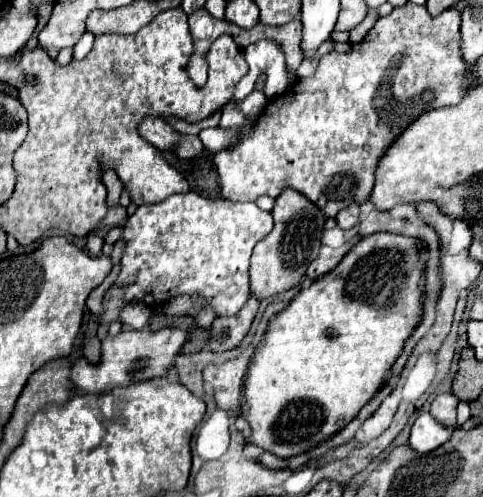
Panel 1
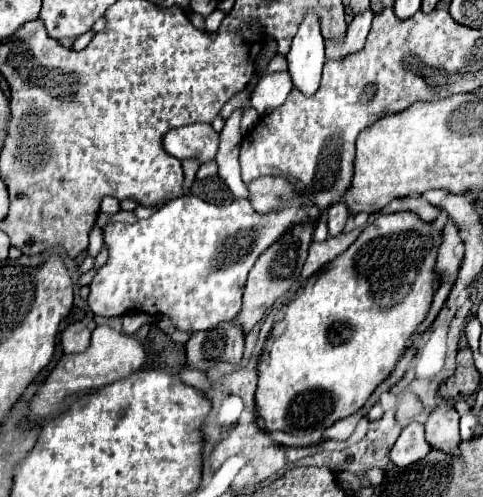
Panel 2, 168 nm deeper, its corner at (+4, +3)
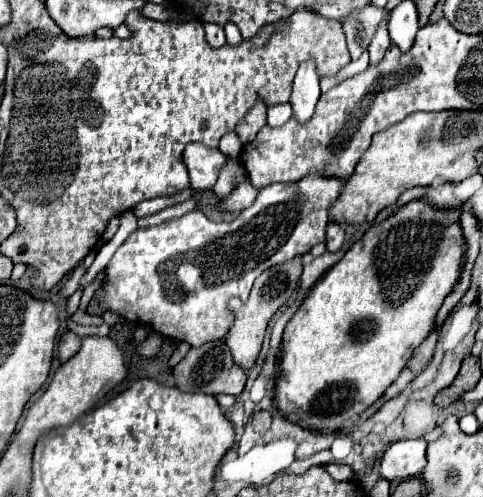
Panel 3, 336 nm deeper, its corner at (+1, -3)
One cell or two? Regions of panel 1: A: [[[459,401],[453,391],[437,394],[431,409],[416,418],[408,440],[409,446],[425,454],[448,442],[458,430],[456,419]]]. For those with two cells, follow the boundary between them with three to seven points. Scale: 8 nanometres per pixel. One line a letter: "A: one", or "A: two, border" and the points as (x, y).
A: two, border (428, 412), (445, 424), (456, 425)

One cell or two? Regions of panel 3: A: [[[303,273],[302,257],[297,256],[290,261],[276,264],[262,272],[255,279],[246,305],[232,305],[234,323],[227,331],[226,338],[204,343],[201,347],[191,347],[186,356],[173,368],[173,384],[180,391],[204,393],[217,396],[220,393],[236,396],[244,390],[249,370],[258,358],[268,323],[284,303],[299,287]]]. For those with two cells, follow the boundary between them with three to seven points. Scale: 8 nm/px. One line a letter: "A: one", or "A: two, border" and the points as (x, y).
A: two, border (225, 338), (224, 342), (230, 351), (231, 357), (246, 370)

